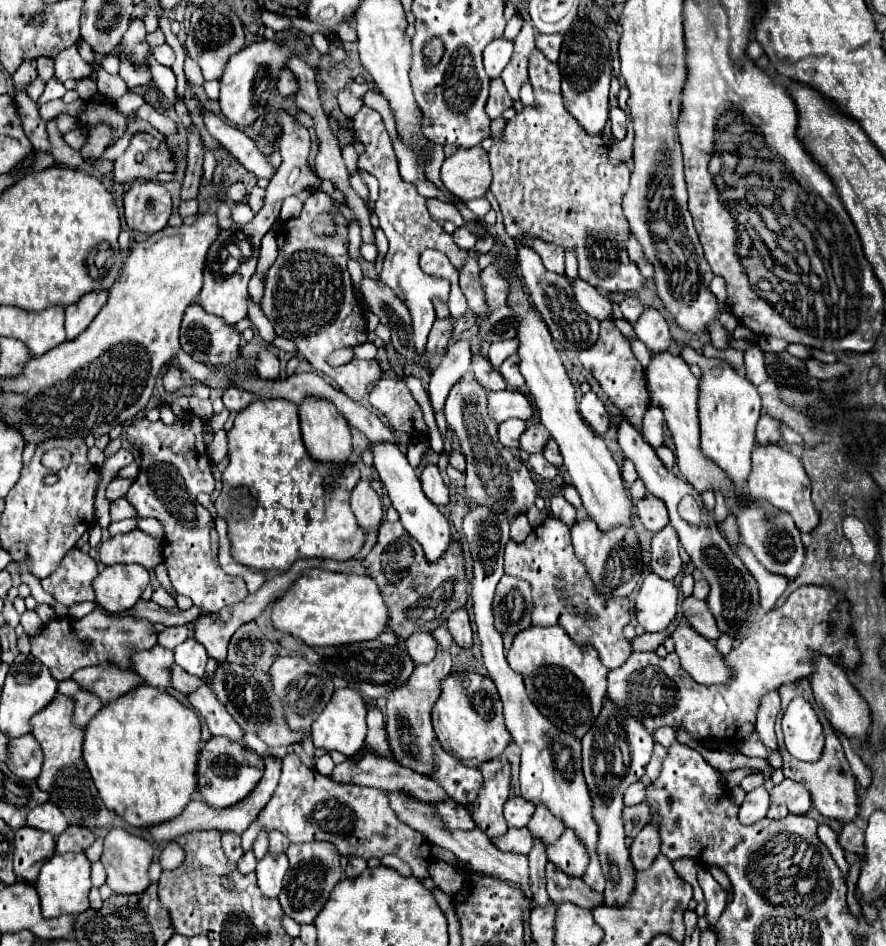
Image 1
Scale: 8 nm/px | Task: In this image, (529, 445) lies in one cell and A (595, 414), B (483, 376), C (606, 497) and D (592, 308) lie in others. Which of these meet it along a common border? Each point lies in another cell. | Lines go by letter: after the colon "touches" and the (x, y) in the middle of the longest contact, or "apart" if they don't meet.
A: apart
B: apart
C: touches (545, 428)
D: apart

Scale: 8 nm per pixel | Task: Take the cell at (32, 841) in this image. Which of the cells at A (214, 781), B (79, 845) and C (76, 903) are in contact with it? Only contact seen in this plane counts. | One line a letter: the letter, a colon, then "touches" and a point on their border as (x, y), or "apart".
A: apart
B: touches (55, 846)
C: touches (42, 866)

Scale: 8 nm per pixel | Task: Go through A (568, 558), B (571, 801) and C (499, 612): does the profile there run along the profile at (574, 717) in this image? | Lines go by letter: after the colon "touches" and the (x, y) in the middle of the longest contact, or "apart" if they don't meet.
A: touches (575, 642)
B: touches (534, 703)
C: touches (524, 629)

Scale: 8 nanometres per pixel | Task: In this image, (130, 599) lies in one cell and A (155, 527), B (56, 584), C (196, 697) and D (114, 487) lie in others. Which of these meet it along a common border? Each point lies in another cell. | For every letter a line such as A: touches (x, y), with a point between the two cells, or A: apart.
A: apart
B: touches (93, 588)
C: apart
D: apart

